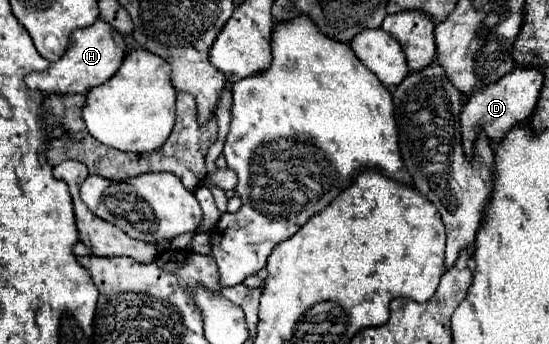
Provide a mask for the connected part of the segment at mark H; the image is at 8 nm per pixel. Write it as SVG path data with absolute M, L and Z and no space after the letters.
M98 18L92 26L72 32L70 46L66 48L64 56L58 62L50 64L46 72L28 74L24 80L30 88L42 90L46 94L86 94L90 88L104 84L118 72L124 54L126 42L120 36L120 32L116 32L106 20Z

